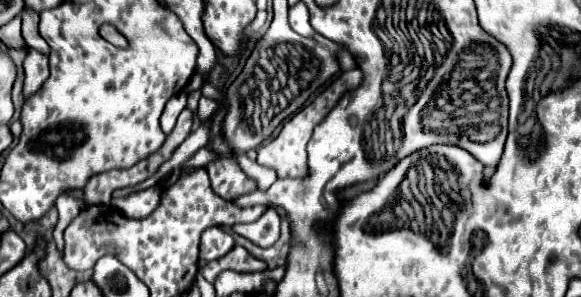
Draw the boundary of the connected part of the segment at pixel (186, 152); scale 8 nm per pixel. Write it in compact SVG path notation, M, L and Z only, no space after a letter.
M212 118L202 123L196 131L192 132L187 139L175 150L171 158L164 162L153 177L132 188L119 189L113 192L112 198L127 196L132 192L155 186L171 171L177 169L187 161L196 151L207 145L210 139L210 126Z

